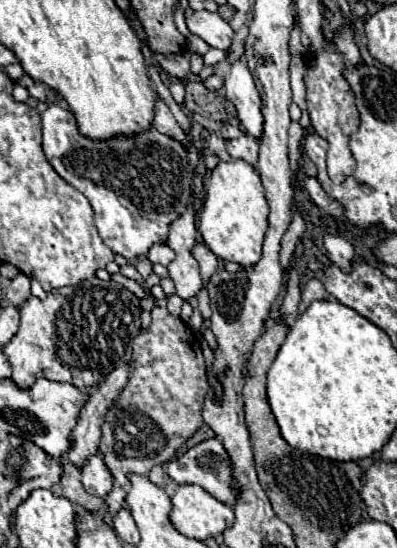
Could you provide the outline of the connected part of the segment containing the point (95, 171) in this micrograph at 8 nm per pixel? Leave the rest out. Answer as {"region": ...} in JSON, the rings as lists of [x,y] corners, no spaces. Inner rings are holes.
{"region":[[[49,105],[47,111],[41,115],[41,121],[43,121],[43,151],[51,167],[71,187],[75,187],[89,199],[95,211],[95,225],[99,229],[99,235],[103,237],[105,245],[113,253],[119,253],[125,259],[137,259],[141,255],[147,255],[153,243],[167,241],[169,225],[183,213],[191,193],[189,191],[191,187],[189,155],[181,147],[181,143],[173,141],[167,135],[161,135],[157,129],[149,129],[133,137],[93,141],[79,135],[73,113],[69,109],[63,109],[61,105]]]}

